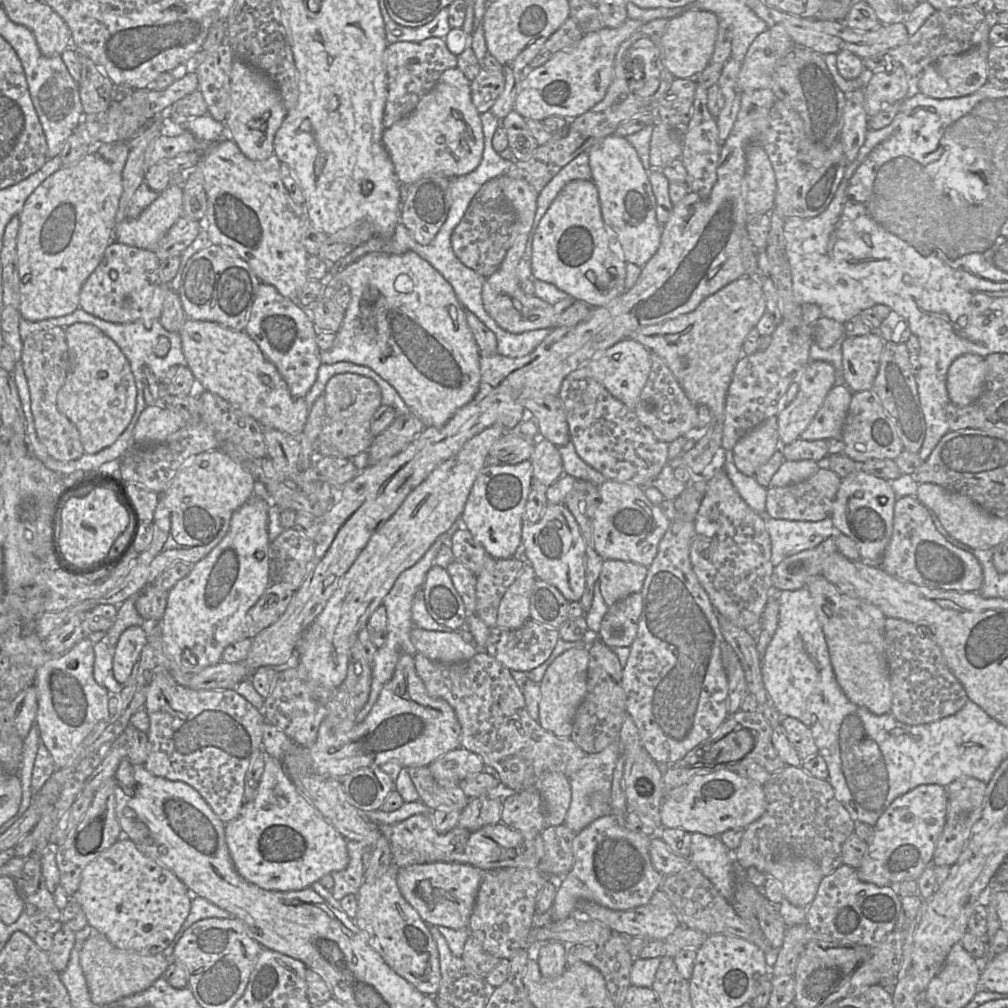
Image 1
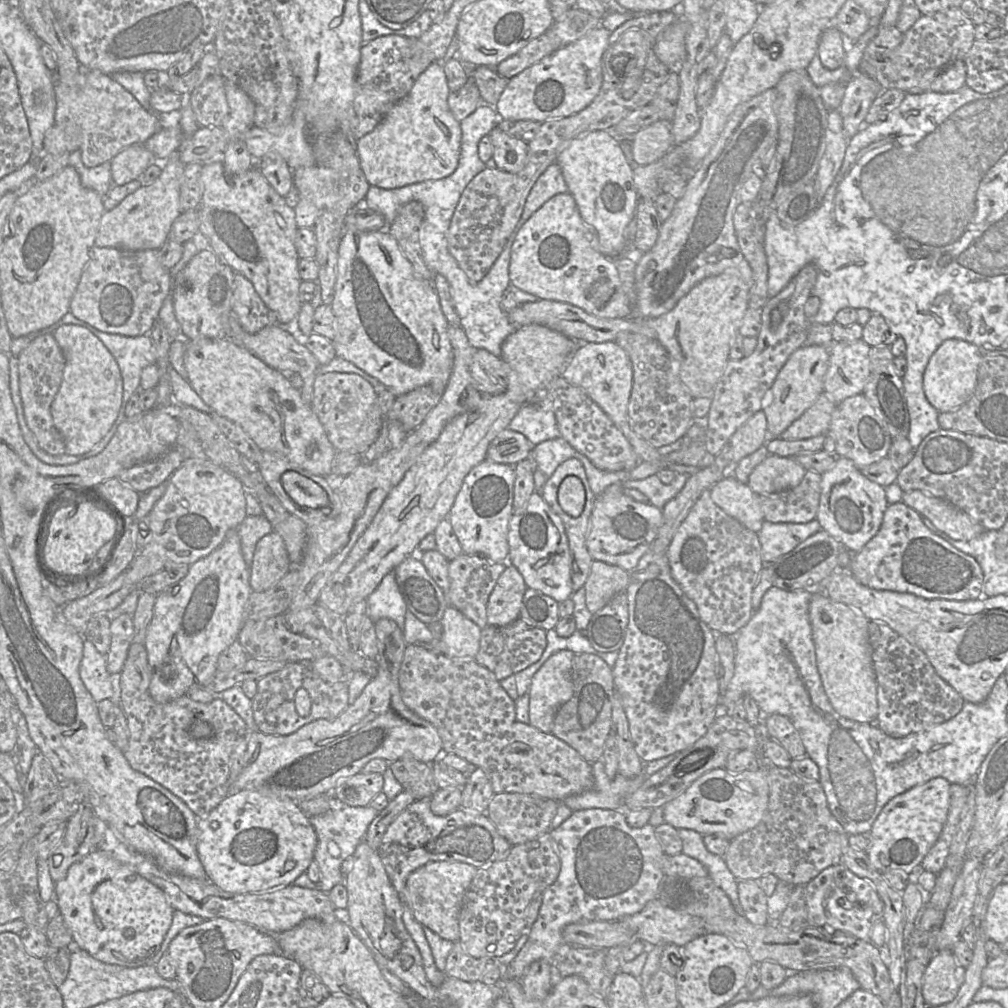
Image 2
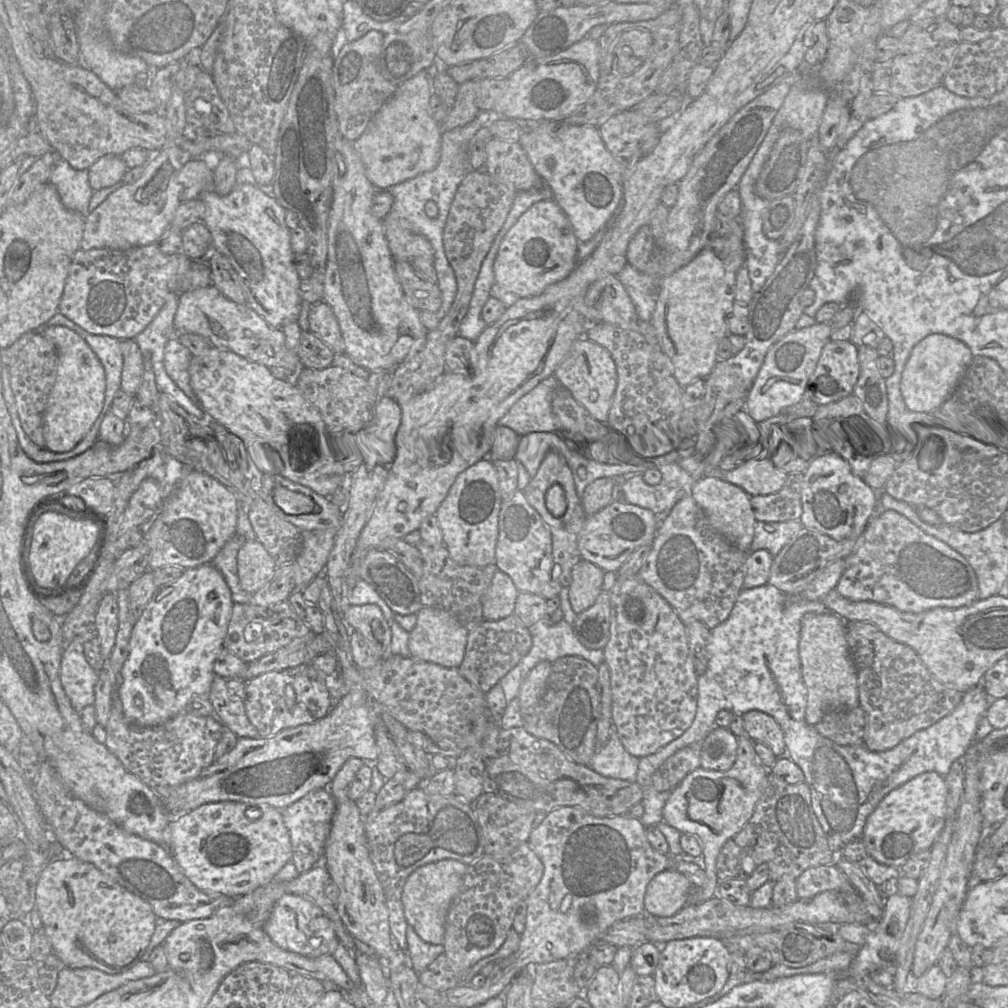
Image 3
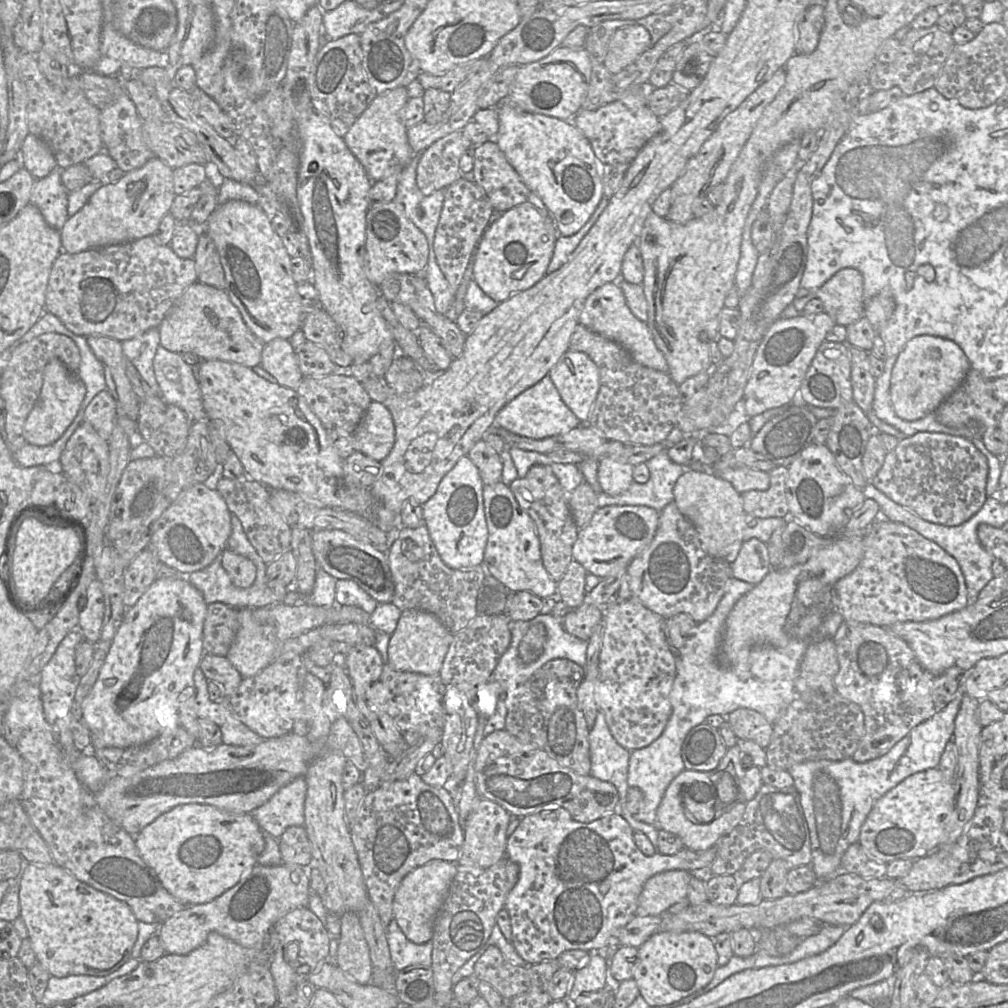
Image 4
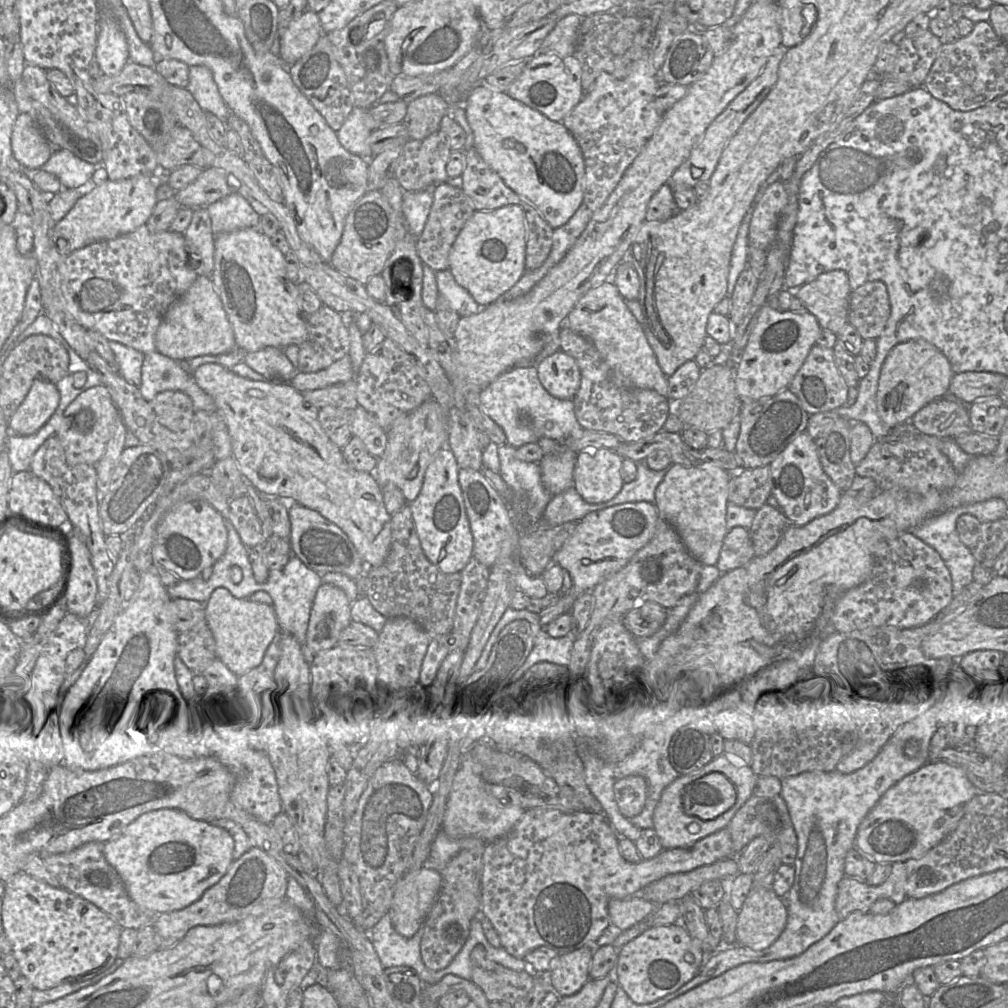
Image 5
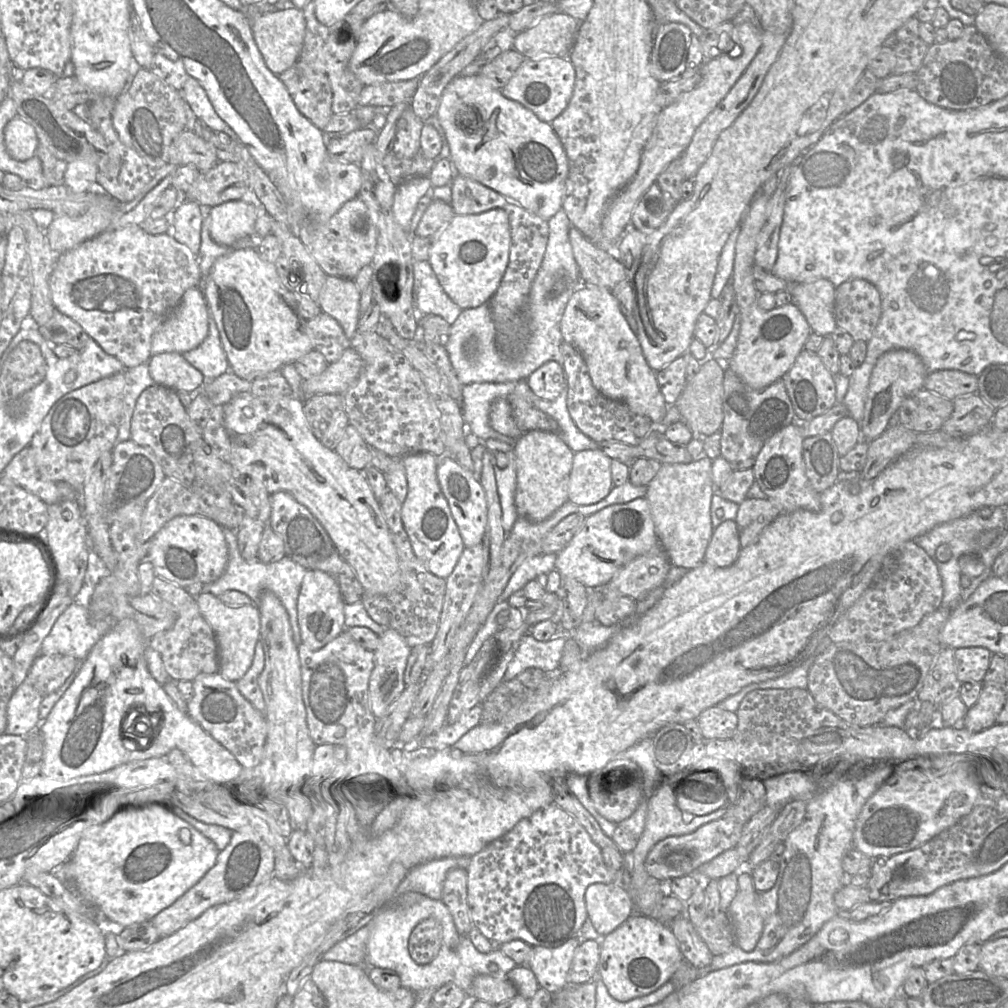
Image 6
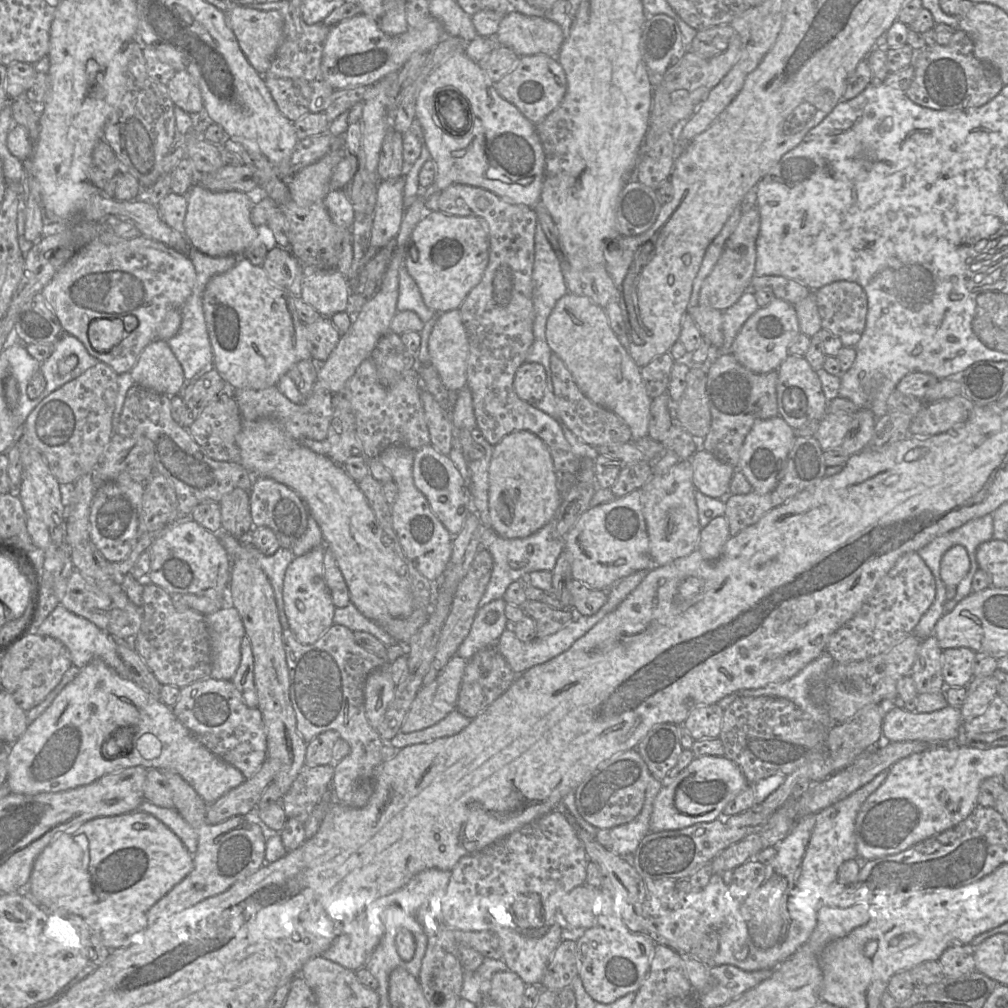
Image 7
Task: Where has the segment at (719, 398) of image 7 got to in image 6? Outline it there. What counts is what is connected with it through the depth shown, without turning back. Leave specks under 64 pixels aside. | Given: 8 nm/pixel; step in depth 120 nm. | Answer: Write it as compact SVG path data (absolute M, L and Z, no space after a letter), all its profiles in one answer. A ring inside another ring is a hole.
M728 366L723 379L723 414L721 456L736 470L752 468L764 444L782 428L797 421L783 379L757 390L747 385Z

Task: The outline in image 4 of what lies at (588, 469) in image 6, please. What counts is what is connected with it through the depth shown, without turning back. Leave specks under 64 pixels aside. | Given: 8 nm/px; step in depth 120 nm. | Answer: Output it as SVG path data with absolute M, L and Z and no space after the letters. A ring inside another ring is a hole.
M610 457L599 458L597 462L597 480L603 493L614 496L628 489L634 465Z

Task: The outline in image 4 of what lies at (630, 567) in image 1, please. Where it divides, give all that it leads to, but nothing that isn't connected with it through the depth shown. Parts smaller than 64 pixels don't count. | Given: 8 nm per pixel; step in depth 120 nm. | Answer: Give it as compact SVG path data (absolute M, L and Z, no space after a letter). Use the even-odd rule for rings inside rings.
M572 560L562 579L557 582L557 594L570 609L576 609L583 604L586 594L587 571L577 561Z

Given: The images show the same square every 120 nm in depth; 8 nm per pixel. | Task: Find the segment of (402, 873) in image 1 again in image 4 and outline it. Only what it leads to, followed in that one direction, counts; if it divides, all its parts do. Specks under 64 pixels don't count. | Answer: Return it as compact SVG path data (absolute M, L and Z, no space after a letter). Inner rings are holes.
M435 860L404 877L394 896L393 916L408 940L415 944L431 941L435 917L456 874L456 864Z

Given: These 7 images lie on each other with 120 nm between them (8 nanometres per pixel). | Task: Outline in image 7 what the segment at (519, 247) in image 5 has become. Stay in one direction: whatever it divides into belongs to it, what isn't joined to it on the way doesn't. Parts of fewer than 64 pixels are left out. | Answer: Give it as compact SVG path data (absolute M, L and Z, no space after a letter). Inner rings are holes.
M429 212L413 229L404 248L404 264L416 282L425 305L436 313L459 309L468 293L480 282L489 259L486 224L480 218Z

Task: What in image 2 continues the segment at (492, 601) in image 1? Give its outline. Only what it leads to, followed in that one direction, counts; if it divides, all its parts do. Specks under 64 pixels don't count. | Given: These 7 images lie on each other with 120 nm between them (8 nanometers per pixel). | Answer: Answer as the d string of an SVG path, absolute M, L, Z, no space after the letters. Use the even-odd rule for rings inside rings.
M460 555L449 561L448 588L444 590L450 607L460 611L465 617L473 621L481 629L487 623L487 603L497 579L509 565L506 562L491 562L481 556Z

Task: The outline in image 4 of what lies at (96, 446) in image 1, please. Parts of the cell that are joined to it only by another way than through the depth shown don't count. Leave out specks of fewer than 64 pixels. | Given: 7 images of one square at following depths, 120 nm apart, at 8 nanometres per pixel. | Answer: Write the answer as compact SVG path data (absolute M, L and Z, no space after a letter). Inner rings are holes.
M53 359L45 369L39 399L25 422L23 429L25 441L36 446L49 446L57 442L77 417L85 394L86 387L77 375L70 372L60 360Z

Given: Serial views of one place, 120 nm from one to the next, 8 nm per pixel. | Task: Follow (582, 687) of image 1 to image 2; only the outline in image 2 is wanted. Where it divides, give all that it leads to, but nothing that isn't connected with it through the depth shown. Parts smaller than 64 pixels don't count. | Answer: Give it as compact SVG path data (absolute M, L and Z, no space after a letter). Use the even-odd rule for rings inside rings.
M561 650L550 656L534 674L529 695L529 724L544 733L551 733L557 710L573 695L571 680L575 654Z

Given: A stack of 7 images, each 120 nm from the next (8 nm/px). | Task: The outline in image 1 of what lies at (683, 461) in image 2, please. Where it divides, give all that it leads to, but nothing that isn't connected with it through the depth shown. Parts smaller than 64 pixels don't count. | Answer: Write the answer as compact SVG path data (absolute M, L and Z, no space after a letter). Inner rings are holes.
M625 339L582 363L568 377L572 379L592 378L604 386L614 398L628 408L634 409L651 370L650 353L651 351L639 342Z

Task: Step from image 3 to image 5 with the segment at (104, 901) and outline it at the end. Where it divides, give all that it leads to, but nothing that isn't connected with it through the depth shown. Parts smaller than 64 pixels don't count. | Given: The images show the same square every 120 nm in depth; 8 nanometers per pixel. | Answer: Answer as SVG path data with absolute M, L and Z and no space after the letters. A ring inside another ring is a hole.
M20 871L11 877L6 883L5 891L2 896L2 931L11 943L12 951L17 960L22 976L26 977L35 990L47 990L62 984L78 983L93 978L95 975L108 969L117 959L120 935L122 927L107 913L99 909L96 905L84 898L73 894L62 887L53 887L44 881L36 879Z

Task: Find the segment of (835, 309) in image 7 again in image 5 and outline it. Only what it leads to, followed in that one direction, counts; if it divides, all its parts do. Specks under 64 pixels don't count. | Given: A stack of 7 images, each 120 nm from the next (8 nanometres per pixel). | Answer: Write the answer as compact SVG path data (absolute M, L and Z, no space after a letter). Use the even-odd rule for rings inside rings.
M880 280L868 281L851 291L848 323L857 329L864 340L877 340L890 314L889 291Z

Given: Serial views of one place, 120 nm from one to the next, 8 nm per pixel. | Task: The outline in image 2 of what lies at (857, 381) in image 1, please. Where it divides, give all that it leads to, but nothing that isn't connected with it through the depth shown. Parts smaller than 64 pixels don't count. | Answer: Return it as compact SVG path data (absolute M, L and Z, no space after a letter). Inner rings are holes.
M862 339L832 344L823 388L832 402L839 404L863 393L870 377L870 349Z

